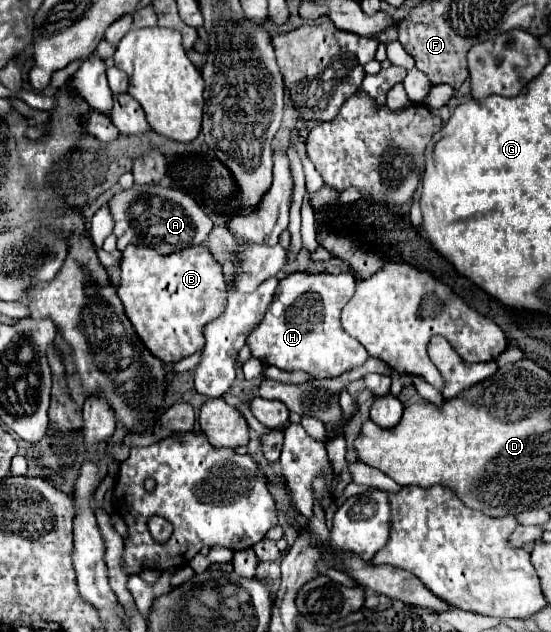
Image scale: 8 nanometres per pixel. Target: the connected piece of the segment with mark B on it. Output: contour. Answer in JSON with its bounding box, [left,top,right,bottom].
[117,244,227,364]

